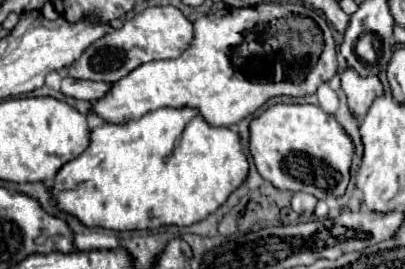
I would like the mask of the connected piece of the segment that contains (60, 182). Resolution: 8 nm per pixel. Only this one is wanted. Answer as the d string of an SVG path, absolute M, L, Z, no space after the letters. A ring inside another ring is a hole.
M160 108L138 120L122 124L104 124L90 134L90 146L74 160L62 166L54 182L58 208L76 216L86 226L108 230L146 230L168 224L192 226L216 212L228 196L248 178L248 156L242 150L242 138L234 128L210 126L196 108ZM172 126L184 126L172 148Z

